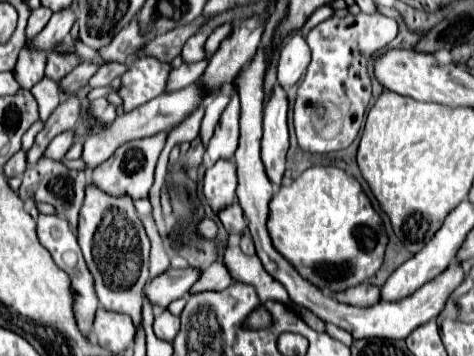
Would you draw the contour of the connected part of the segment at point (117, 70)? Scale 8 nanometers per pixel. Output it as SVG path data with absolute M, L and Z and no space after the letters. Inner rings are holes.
M111 62L103 64L99 67L98 72L90 78L90 88L98 88L98 86L108 86L118 76L122 76L124 72L128 70L126 64L121 64L118 62Z

